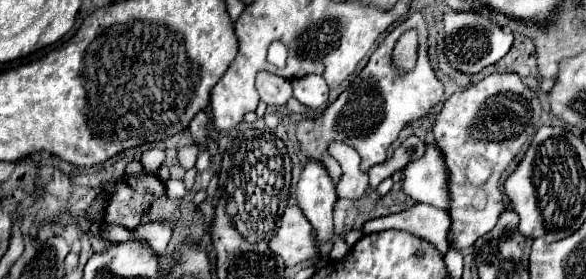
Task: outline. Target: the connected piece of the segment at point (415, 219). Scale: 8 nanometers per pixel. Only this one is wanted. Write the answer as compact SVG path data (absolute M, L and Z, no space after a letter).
M415 203L413 207L401 213L367 221L362 230L365 235L385 231L385 229L409 231L417 237L423 237L425 241L431 241L441 253L447 253L449 241L445 245L445 233L449 233L449 223L451 223L451 217L447 211L425 203Z

